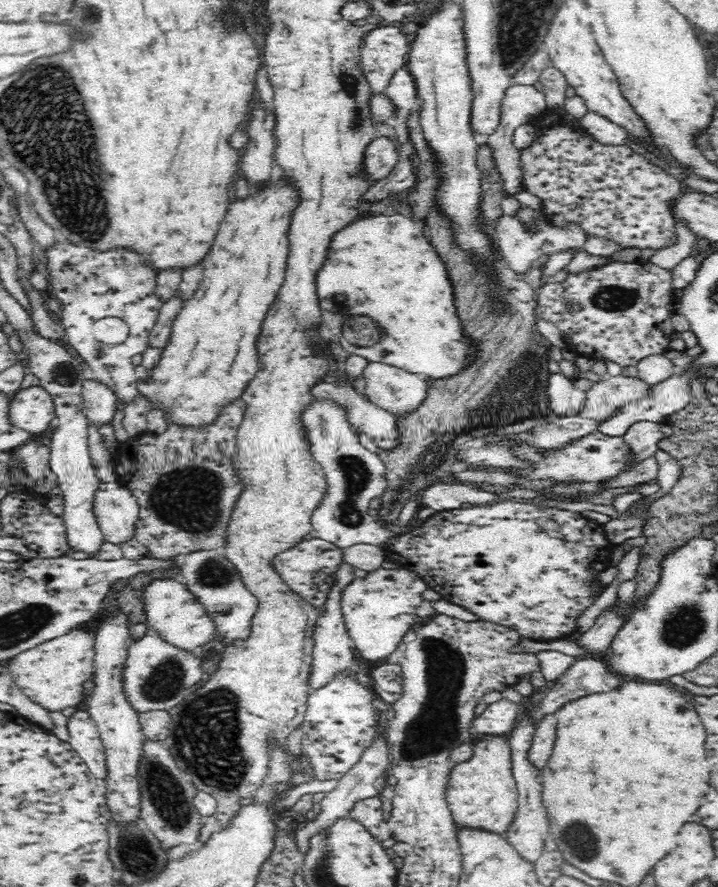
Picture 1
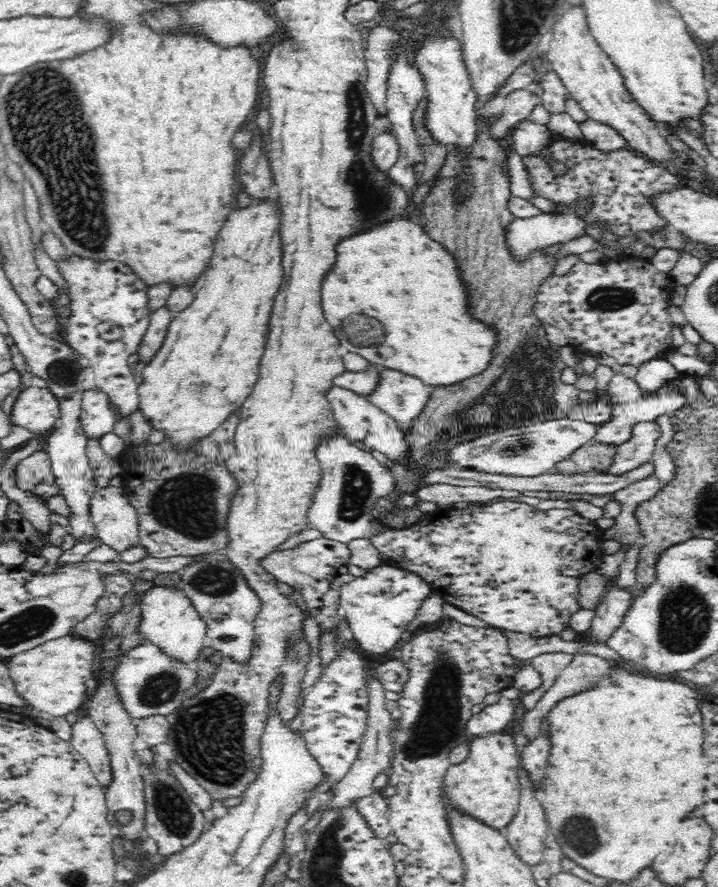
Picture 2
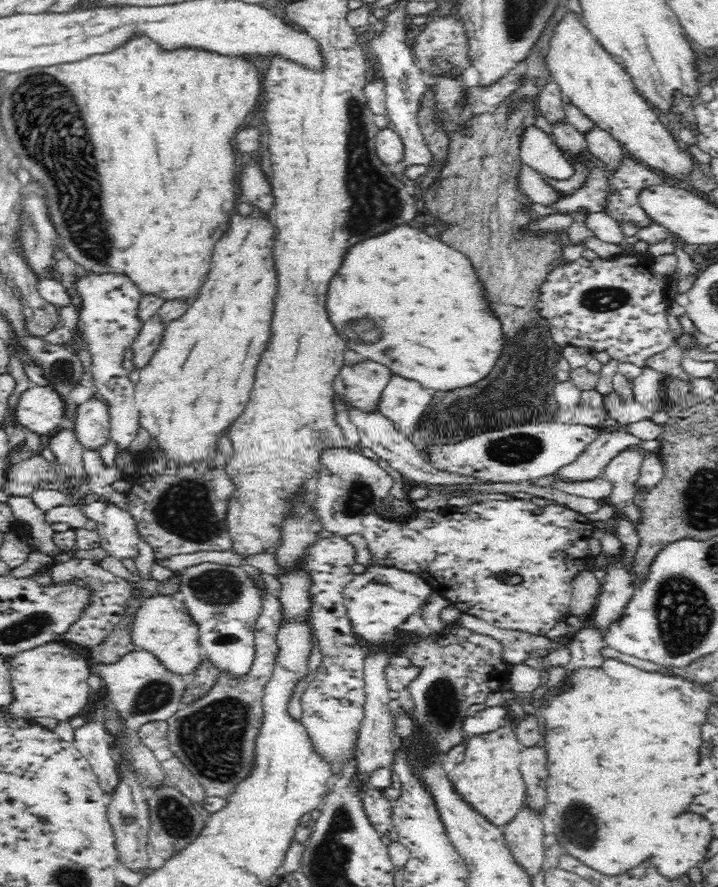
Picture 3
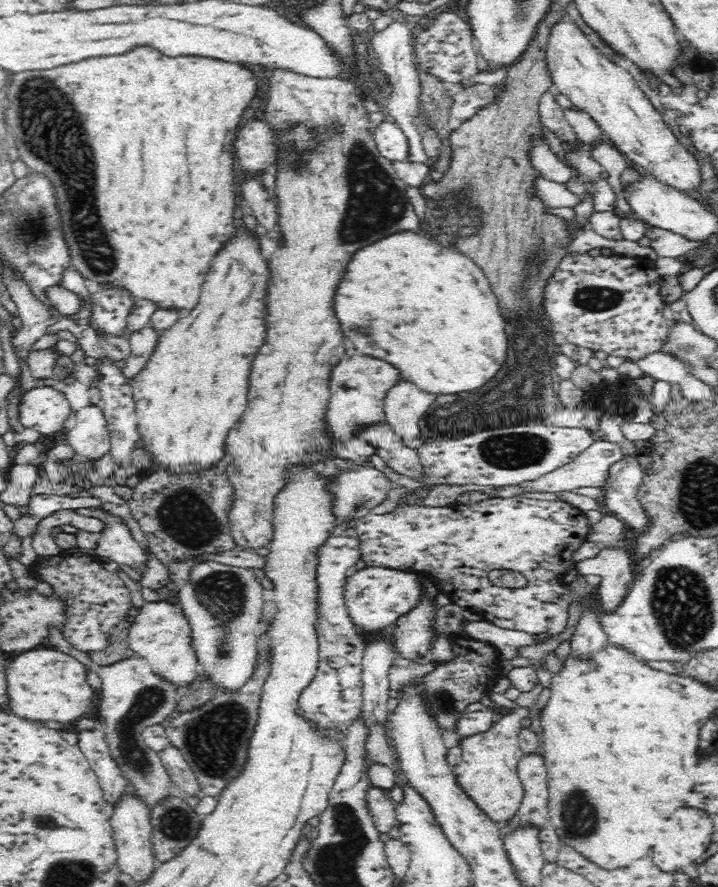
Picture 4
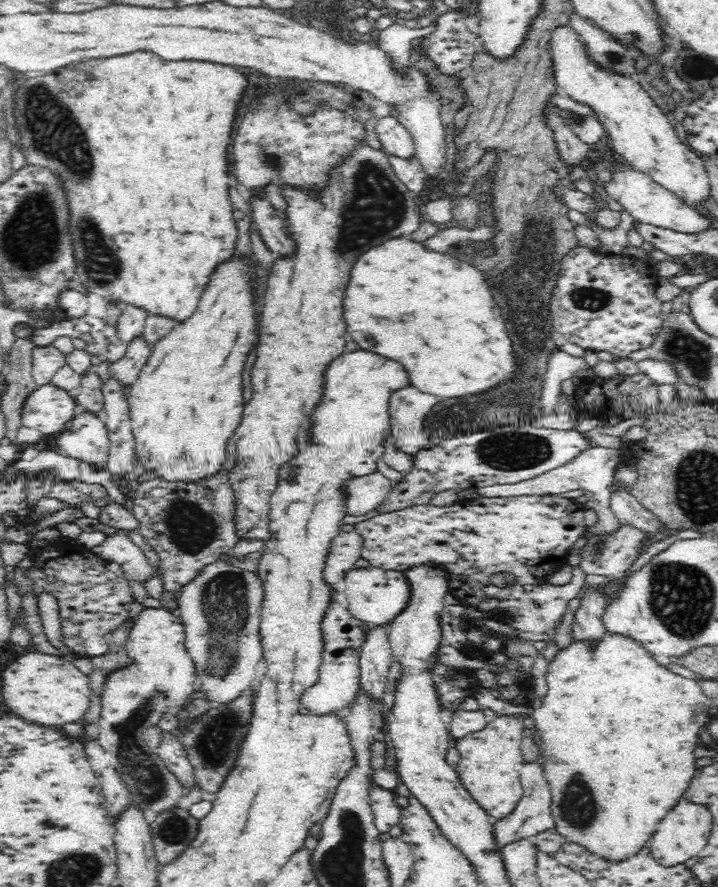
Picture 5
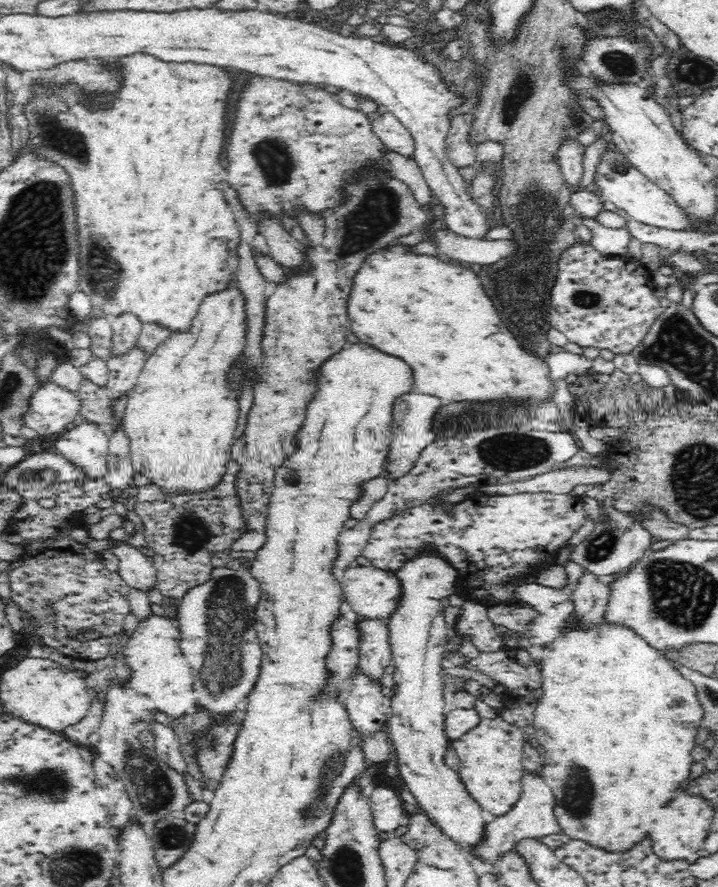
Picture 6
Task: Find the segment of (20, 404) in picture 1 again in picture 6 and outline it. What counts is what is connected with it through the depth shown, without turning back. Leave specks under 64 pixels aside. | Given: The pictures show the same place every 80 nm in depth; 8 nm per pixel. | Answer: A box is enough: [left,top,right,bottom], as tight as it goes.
[23,382,82,436]

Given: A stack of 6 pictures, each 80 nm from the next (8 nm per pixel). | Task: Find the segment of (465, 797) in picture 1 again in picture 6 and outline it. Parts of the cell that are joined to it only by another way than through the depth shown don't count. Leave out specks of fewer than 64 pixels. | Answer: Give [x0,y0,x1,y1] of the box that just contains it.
[449,717,525,817]

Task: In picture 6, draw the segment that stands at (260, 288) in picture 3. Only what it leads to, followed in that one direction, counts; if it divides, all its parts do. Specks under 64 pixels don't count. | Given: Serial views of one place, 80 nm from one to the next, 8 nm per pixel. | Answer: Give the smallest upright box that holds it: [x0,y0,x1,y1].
[119,282,245,498]

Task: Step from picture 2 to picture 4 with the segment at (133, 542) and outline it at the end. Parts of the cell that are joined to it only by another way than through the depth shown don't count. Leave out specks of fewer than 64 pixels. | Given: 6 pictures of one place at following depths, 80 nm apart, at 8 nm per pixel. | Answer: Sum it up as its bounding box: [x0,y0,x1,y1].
[73,507,146,572]

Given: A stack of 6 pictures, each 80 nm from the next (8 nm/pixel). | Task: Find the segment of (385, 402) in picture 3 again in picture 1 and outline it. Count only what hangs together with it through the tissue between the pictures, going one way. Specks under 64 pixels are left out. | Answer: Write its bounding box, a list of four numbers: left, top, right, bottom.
[364,362,428,418]

